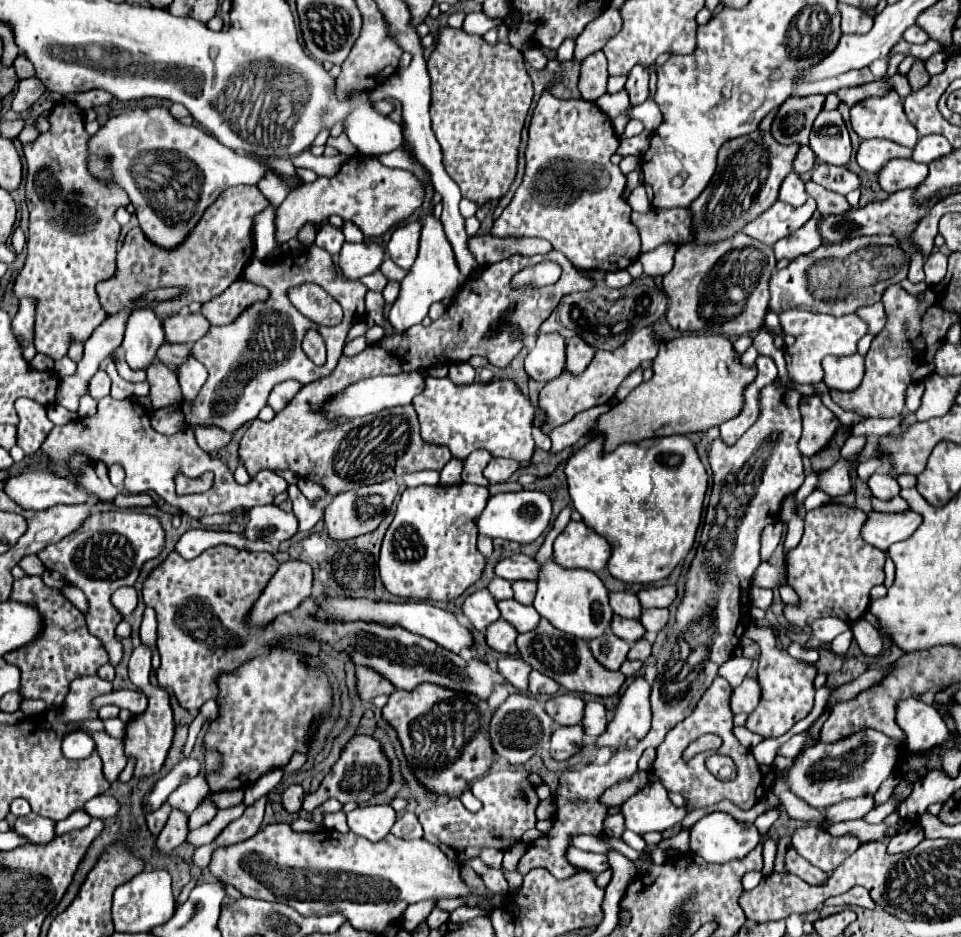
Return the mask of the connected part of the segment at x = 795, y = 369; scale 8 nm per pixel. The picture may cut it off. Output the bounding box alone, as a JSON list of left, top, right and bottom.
[778,309,868,383]

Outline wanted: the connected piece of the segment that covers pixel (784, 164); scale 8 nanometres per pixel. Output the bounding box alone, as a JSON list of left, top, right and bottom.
[690,131,800,245]

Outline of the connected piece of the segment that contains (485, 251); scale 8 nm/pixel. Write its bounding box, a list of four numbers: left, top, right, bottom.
[468,235,552,265]

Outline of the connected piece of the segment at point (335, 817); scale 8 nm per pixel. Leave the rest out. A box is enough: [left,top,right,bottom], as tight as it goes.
[324,813,348,833]

